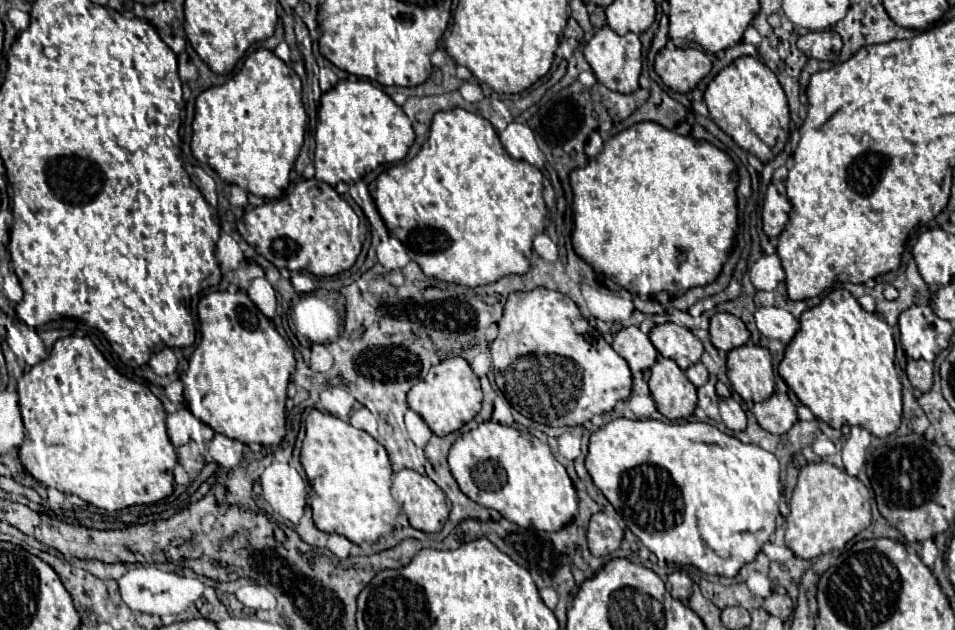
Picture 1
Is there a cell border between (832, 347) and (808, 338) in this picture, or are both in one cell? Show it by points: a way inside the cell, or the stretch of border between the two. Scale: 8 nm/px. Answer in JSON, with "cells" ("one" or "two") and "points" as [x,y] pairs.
{"cells":"one","points":[[818,350]]}

